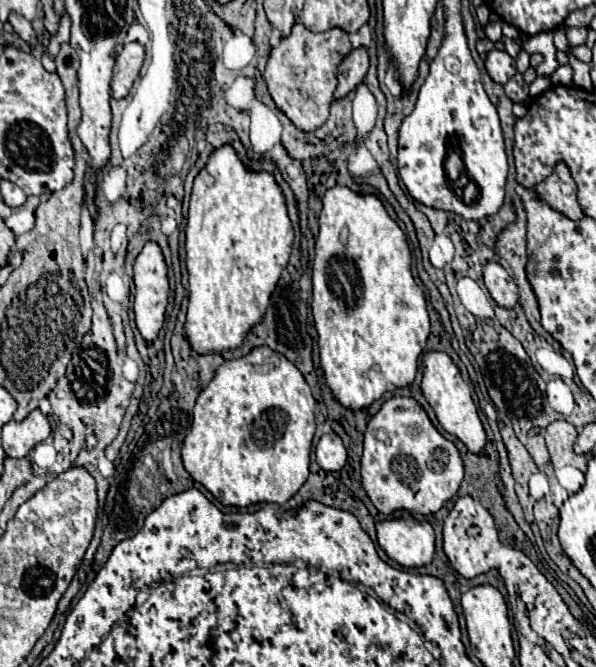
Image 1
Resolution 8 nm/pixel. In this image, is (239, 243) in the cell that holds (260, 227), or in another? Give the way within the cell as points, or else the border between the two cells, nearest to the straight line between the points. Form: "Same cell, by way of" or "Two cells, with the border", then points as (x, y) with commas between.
Same cell, by way of (249, 237)

